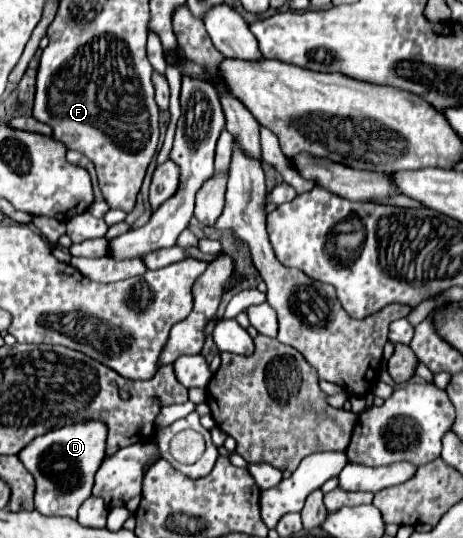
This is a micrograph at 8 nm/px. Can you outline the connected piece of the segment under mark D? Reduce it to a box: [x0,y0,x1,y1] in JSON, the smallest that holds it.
[20,421,106,519]

